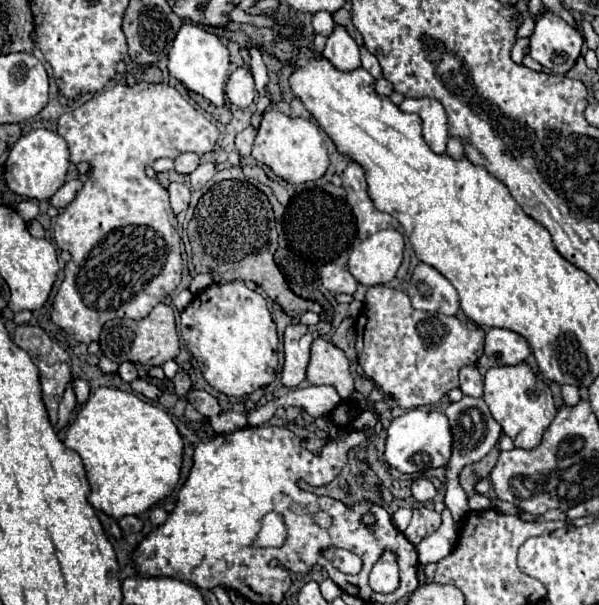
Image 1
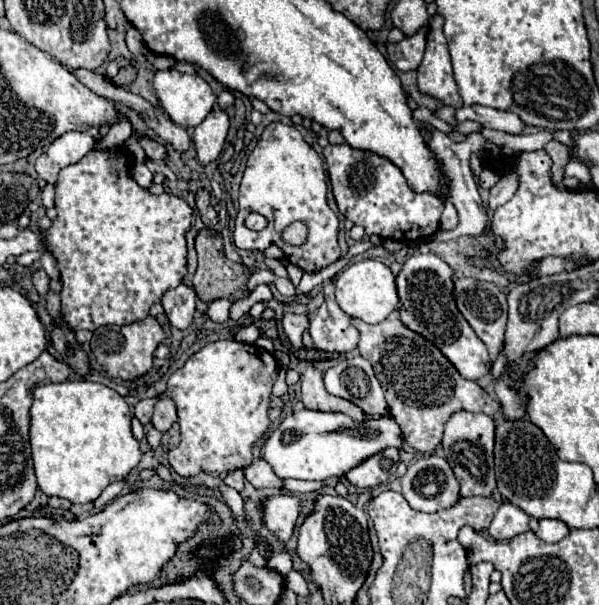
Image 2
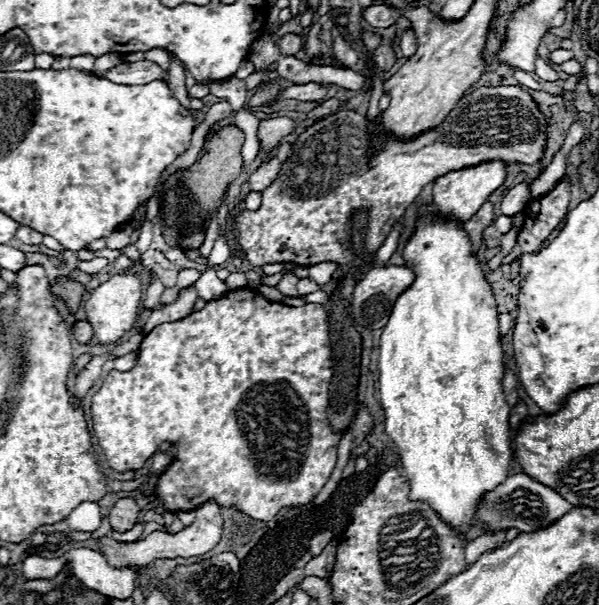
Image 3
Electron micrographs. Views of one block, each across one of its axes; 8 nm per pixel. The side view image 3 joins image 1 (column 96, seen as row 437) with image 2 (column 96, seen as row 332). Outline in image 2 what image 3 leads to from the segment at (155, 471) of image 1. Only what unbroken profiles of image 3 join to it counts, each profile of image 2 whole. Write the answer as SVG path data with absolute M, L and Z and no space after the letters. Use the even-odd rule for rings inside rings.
M84 378L66 380L60 384L40 384L34 390L34 404L30 410L30 444L32 444L32 460L38 478L38 486L46 496L60 496L70 500L72 504L94 502L102 490L126 478L132 468L138 466L142 452L138 440L130 428L130 408L126 400L112 388L90 382Z

